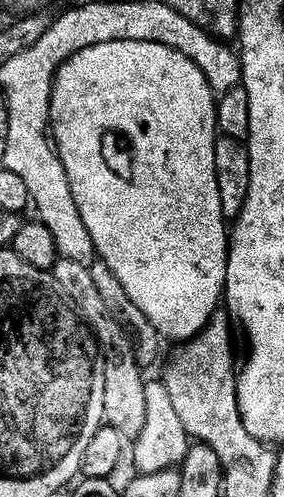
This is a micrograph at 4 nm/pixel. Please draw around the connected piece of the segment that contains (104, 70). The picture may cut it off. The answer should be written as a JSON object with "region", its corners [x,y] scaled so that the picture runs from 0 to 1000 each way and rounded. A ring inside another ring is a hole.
{"region":[[[401,85],[299,97],[208,135],[180,177],[173,262],[187,272],[187,294],[236,348],[271,427],[285,427],[285,443],[299,459],[313,459],[313,475],[327,475],[345,525],[366,527],[394,543],[426,575],[440,579],[454,604],[521,640],[525,652],[549,668],[577,682],[606,680],[616,692],[637,692],[701,672],[775,622],[792,600],[806,447],[785,435],[778,386],[764,378],[757,344],[761,211],[764,193],[750,177],[736,177],[722,145],[708,145],[708,137],[694,137],[694,129],[665,121],[665,113],[609,97],[581,97],[581,89],[535,85]]]}

